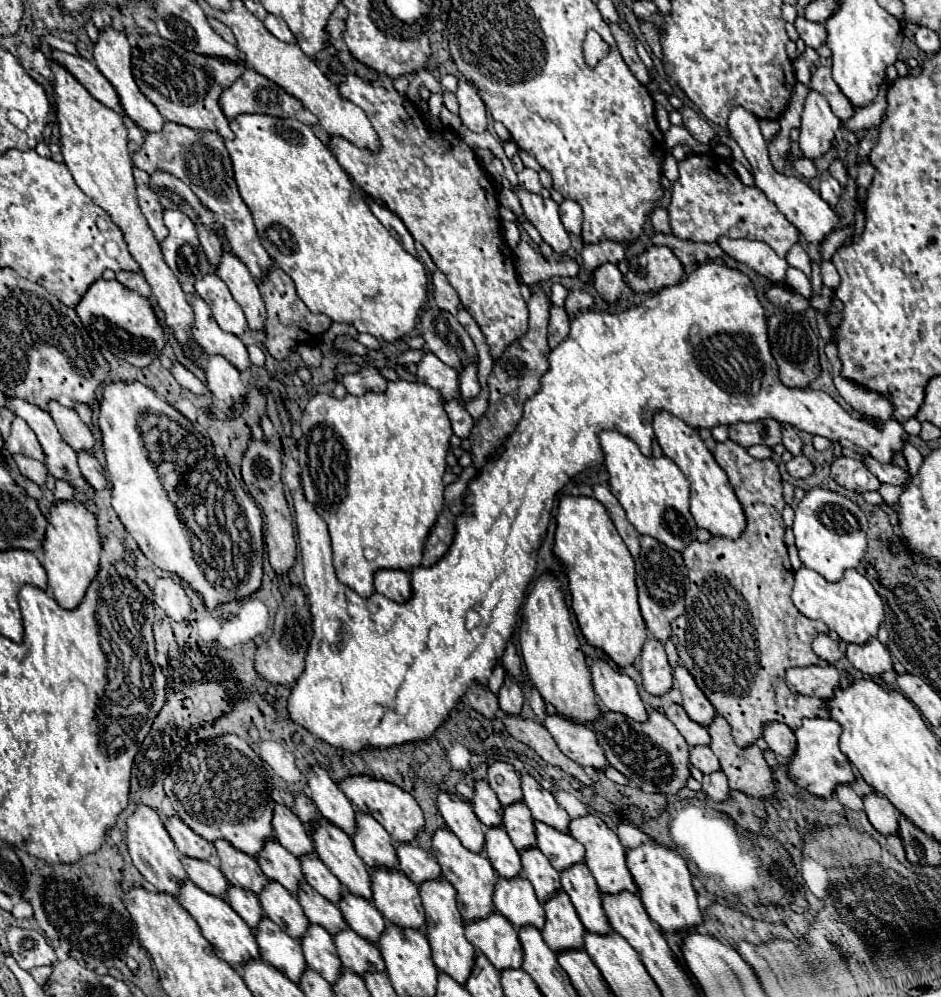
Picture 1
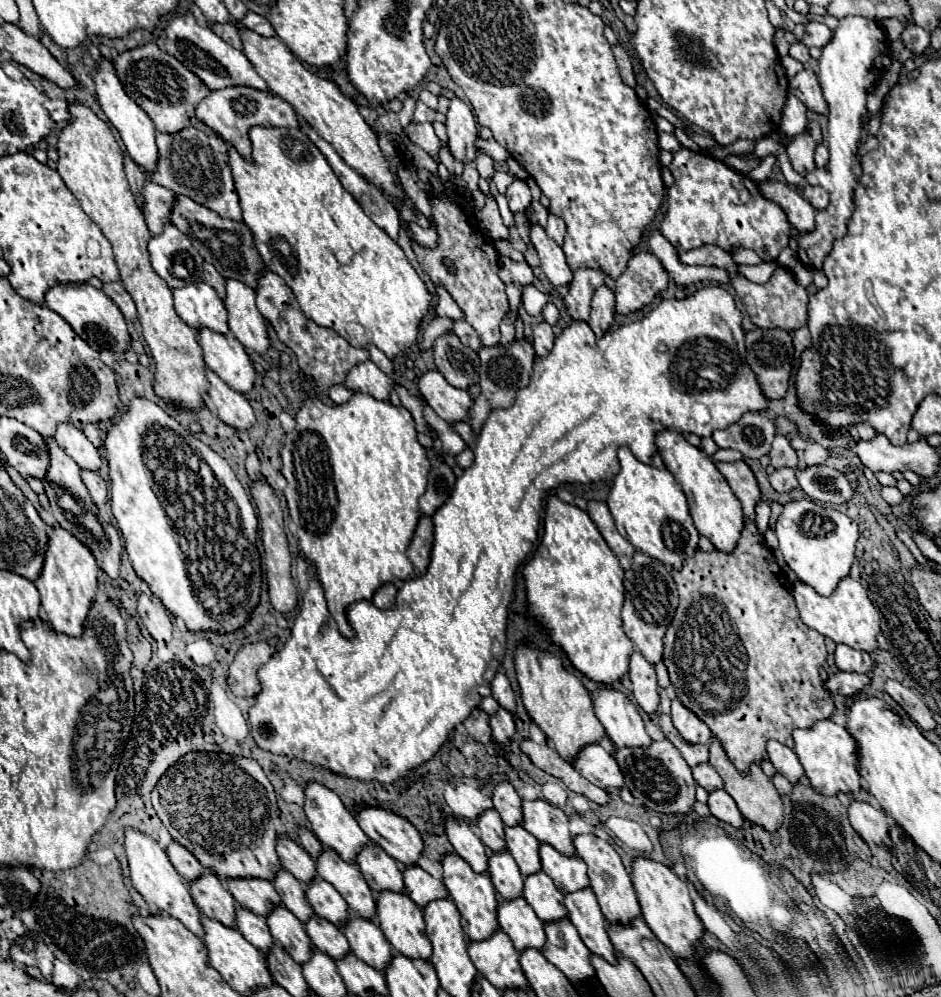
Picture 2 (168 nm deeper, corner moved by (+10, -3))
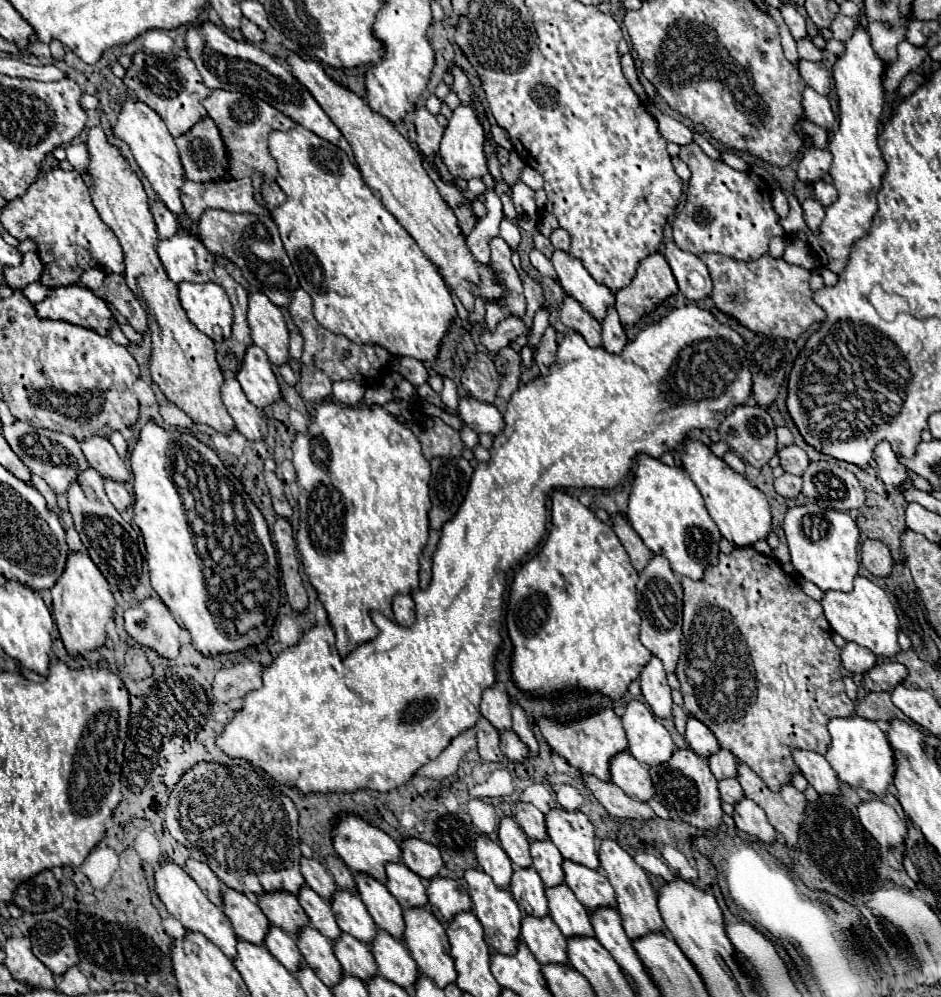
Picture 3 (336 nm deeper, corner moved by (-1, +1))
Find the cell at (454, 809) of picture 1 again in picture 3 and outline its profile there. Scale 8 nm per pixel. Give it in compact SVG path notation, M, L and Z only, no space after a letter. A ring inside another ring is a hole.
M480 834L476 838L476 858L478 858L480 868L494 880L494 884L500 890L510 888L510 878L514 874L514 868L512 868L512 860L500 848L500 844L496 844L488 836Z

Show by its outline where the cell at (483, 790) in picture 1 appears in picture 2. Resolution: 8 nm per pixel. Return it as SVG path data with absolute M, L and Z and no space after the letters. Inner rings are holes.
M495 808L485 810L481 816L477 816L475 826L479 828L479 838L485 846L489 846L491 850L505 850L505 840L503 840L503 822L501 816Z

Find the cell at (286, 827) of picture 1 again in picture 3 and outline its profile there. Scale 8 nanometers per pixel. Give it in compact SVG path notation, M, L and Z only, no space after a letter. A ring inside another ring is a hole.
M302 858L300 866L302 866L302 876L304 876L306 884L308 884L318 896L324 896L324 900L332 902L332 898L334 898L334 894L336 894L336 882L334 882L334 878L330 876L330 872L328 872L318 860Z

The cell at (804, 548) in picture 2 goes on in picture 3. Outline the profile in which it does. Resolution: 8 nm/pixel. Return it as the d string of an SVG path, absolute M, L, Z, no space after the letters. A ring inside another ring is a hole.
M816 504L794 506L786 512L782 528L788 538L792 566L804 580L814 582L822 592L828 590L852 592L852 582L858 574L860 532L856 528L856 522L848 514L834 512L834 510L818 510Z

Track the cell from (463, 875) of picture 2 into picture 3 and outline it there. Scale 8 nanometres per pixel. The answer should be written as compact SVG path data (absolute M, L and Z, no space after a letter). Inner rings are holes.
M468 870L464 874L464 880L468 884L468 894L472 898L474 904L474 914L478 916L480 924L484 926L484 940L486 944L500 954L516 954L518 950L518 938L520 938L520 922L522 922L522 912L518 908L518 904L514 902L512 894L508 890L498 890L492 882L492 878L488 874L484 874L482 870Z

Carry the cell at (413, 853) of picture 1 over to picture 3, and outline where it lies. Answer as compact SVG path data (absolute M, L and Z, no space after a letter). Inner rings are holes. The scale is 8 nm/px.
M434 878L428 886L428 898L430 898L430 910L432 914L448 926L456 914L472 910L472 900L464 888L458 886L458 882L450 878Z

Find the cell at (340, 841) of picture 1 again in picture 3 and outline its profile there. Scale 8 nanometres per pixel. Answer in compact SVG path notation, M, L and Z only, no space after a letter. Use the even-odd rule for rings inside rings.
M356 874L356 886L360 892L360 900L366 904L376 926L388 932L390 936L402 940L404 938L402 908L398 900L388 892L388 888L366 874Z

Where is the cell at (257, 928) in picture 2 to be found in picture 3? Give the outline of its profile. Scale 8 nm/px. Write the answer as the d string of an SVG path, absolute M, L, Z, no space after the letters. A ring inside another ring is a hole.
M270 926L270 932L266 936L266 942L264 946L268 948L268 952L286 968L290 970L292 974L296 974L304 960L302 960L302 954L298 950L298 944L296 944L296 938L288 932L282 932L280 928L276 926Z

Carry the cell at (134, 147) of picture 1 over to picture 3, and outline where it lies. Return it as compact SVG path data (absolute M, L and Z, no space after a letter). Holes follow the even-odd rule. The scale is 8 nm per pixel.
M160 200L154 202L152 216L154 216L154 222L156 222L156 230L158 230L160 240L172 238L178 232L178 220L176 220L176 216L172 212L168 212L168 208Z

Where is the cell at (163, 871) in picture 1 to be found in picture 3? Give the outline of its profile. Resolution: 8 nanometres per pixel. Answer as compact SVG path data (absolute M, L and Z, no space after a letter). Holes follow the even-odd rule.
M164 860L162 868L156 872L156 892L160 896L160 900L164 902L166 910L182 922L182 926L190 932L200 932L204 934L212 944L216 944L230 960L236 958L236 934L232 930L232 924L228 920L228 916L222 912L222 908L214 906L198 888L198 884L176 864L172 864L170 860Z

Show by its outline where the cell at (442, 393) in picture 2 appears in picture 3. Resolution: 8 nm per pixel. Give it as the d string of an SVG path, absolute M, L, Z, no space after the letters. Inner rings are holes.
M462 398L458 406L458 416L476 434L498 436L504 430L504 416L492 404L480 404L472 398Z

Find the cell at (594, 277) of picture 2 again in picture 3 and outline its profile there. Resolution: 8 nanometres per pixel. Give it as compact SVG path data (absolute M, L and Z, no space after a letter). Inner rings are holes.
M570 296L564 298L562 310L560 310L560 320L564 326L582 334L588 346L592 346L592 348L602 346L600 322L596 322L592 316L588 316L588 312L584 312L584 308L580 308L580 304L576 304Z

